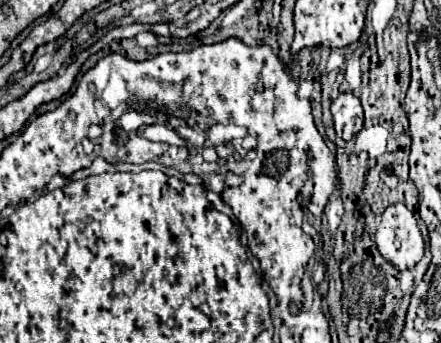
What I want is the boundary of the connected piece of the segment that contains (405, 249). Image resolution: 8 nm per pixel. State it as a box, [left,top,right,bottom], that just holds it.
[376,205,424,271]

